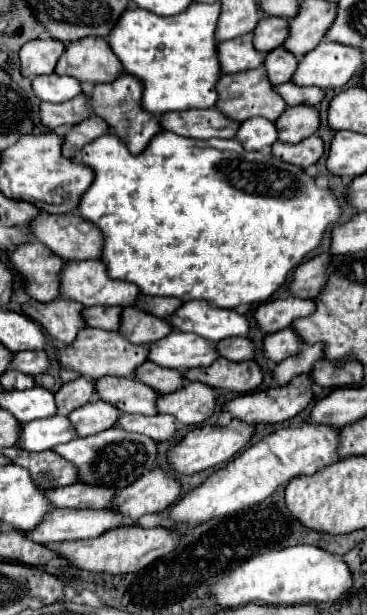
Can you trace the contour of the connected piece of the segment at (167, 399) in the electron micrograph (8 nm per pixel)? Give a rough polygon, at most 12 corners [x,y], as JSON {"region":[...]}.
{"region":[[186,383],[160,395],[158,413],[198,425],[212,417],[216,391]]}

